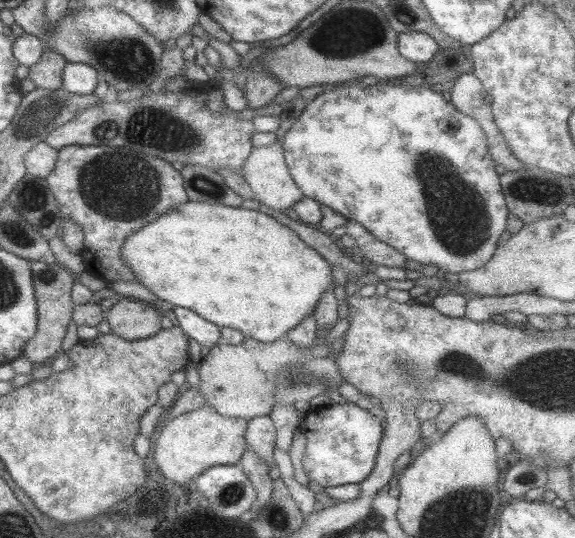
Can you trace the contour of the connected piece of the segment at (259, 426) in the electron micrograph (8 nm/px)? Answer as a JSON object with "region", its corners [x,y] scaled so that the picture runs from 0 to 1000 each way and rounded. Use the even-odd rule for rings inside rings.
{"region":[[[470,771],[445,773],[430,783],[428,827],[445,840],[468,868],[477,866],[477,833],[482,822],[482,799]]]}

